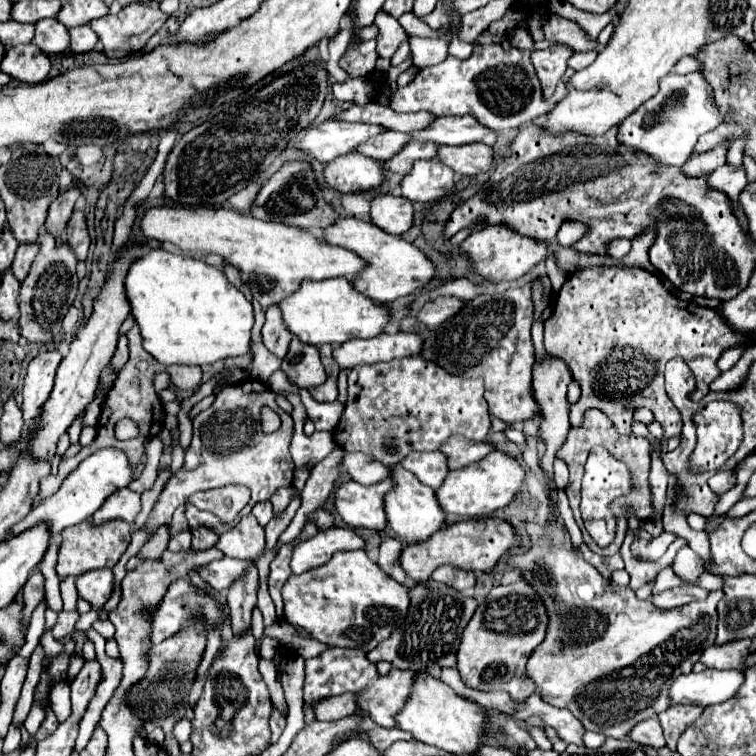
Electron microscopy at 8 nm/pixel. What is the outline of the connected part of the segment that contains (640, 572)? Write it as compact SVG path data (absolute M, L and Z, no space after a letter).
M628 529L626 532L626 536L621 547L621 555L625 564L625 571L631 575L631 583L629 583L629 587L633 587L633 589L637 589L637 587L641 587L641 585L645 585L647 581L651 581L651 579L655 579L657 577L657 573L669 566L674 560L677 552L681 547L687 545L685 539L678 537L673 543L670 544L667 549L665 555L659 558L657 561L639 561L633 557L630 551L630 545L634 541L634 537L642 538L647 541L652 539L652 536L649 535L643 529L637 529L634 531Z

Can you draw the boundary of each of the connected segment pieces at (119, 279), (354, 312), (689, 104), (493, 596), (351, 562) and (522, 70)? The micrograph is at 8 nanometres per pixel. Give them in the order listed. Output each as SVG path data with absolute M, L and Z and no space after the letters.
M121 249L121 257L111 265L111 275L109 275L105 287L101 289L101 293L99 293L99 297L95 301L93 315L77 331L75 339L71 341L67 357L61 361L61 365L57 369L55 387L53 387L53 391L49 395L49 401L45 403L45 411L41 413L41 427L37 431L27 429L25 441L27 441L29 451L37 459L55 455L57 439L69 429L69 425L77 419L77 415L83 413L85 407L93 401L95 389L97 389L97 383L99 383L99 375L109 365L109 361L111 361L111 357L113 357L113 353L117 349L119 327L125 321L125 317L129 315L129 301L125 301L123 279L125 279L125 269L129 269L133 259L129 259L125 255L125 251L127 249Z
M333 277L323 281L305 279L301 287L291 293L287 299L279 303L285 327L299 337L301 343L307 345L343 345L349 339L369 339L381 333L381 329L389 323L389 311L375 301L361 297L361 293L353 293L347 277Z
M669 73L661 79L661 87L655 97L645 101L635 113L631 113L617 133L617 141L635 153L645 153L663 165L681 167L687 155L697 143L699 135L715 129L721 123L721 113L713 105L713 89L699 73L677 75Z
M517 581L491 589L485 603L481 603L473 613L457 647L457 669L463 683L479 691L507 691L513 703L523 703L535 693L533 681L525 677L525 663L533 649L545 639L545 629L545 607L537 601L537 593L531 593L529 585Z
M363 549L359 551L339 551L333 557L317 567L309 569L309 573L289 577L283 591L283 617L289 625L297 629L305 629L313 639L331 645L331 647L359 647L371 651L377 647L389 633L401 625L401 619L409 607L409 589L385 575L377 563L373 563Z
M483 33L475 41L473 55L467 61L447 57L439 65L421 69L409 85L397 89L390 107L398 113L429 111L435 117L473 115L483 127L493 131L519 127L553 109L541 95L541 85L529 55L531 51L513 47L505 37Z

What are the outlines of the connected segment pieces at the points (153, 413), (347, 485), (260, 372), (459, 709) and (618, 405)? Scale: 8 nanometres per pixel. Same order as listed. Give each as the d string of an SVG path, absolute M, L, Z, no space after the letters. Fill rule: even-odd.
M137 325L127 333L127 339L129 339L129 361L125 363L125 367L123 367L121 373L117 375L117 379L115 379L111 391L109 391L107 397L105 397L107 403L103 403L101 421L99 421L99 427L97 427L97 437L95 437L95 441L93 441L89 447L83 447L73 459L61 459L57 477L45 477L45 481L41 481L41 493L39 493L37 501L39 501L41 497L49 497L49 493L55 493L55 491L59 489L61 481L63 481L63 479L65 479L65 477L67 477L67 475L69 475L69 473L71 473L83 459L87 459L89 455L93 455L93 453L99 451L99 449L105 449L105 447L119 449L119 451L123 451L123 453L127 455L127 459L129 459L129 463L131 463L133 467L139 465L141 455L145 453L145 451L143 451L145 441L149 441L151 437L155 437L155 435L163 429L163 417L165 417L165 411L163 411L163 403L161 403L159 395L157 395L155 389L153 389L153 377L155 377L157 373L168 373L171 378L171 384L174 387L183 390L195 389L195 387L201 385L201 367L185 366L185 368L183 368L183 373L187 376L180 376L181 370L178 372L179 374L173 374L171 372L171 366L161 365L161 363L153 361L153 357L149 357L149 353L143 351L143 345L141 345L141 333L139 333ZM121 419L131 419L131 421L135 421L135 423L139 425L139 435L133 437L133 439L129 439L129 441L117 441L117 439L115 439L115 425L117 425L117 421L121 421Z
M345 481L335 489L335 511L349 527L367 527L375 531L385 529L383 495L389 491L391 481L379 481L373 485L359 485Z
M253 299L253 309L255 309L255 325L251 331L251 347L253 347L253 365L251 365L251 377L257 381L267 381L271 377L271 373L275 373L281 365L279 357L273 357L273 353L269 353L263 345L263 341L259 339L261 327L265 323L265 313L259 307L259 302Z
M431 673L415 675L411 693L403 709L395 715L395 723L403 731L409 731L413 739L449 753L473 753L477 745L483 745L485 713L475 703L457 695L449 685L445 685Z
M595 266L569 275L555 299L553 315L545 321L547 353L559 355L571 369L573 377L581 383L581 399L575 405L571 405L571 425L581 427L585 411L599 409L613 421L619 433L629 433L633 409L637 409L637 405L645 405L653 411L655 419L663 427L663 439L659 443L661 453L665 453L667 441L673 435L681 433L681 415L665 391L665 363L673 357L683 357L683 361L689 365L691 373L697 379L697 389L691 393L691 399L699 401L707 393L709 383L721 375L721 369L717 367L717 359L721 357L721 353L729 347L735 347L737 343L739 347L743 347L747 339L749 335L731 327L717 309L699 307L695 303L673 297L663 287L657 275L641 269L619 267Z

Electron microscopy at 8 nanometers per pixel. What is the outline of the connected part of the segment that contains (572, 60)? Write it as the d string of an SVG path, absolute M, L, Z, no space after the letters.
M593 49L593 51L587 51L587 53L573 53L571 57L569 57L569 61L567 61L567 65L571 67L571 69L575 69L575 71L579 71L579 69L583 69L587 63L593 63L595 61L595 57L597 57L597 49Z

